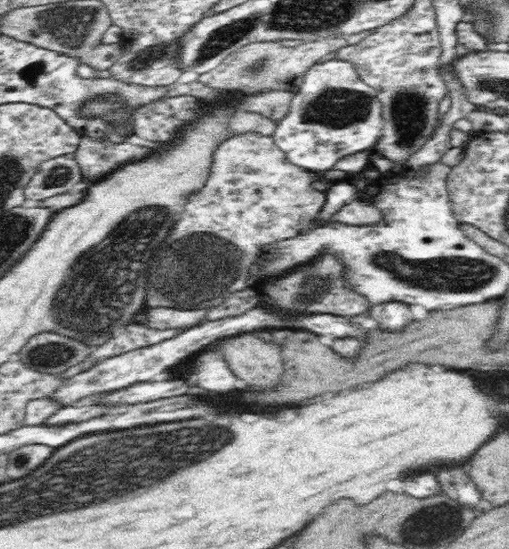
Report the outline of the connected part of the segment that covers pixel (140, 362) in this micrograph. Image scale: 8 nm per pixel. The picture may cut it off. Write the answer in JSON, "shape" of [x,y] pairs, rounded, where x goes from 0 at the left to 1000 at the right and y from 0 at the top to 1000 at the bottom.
{"shape":[[[499,561],[499,565],[487,565],[483,572],[475,576],[456,576],[456,579],[436,579],[436,583],[420,583],[420,587],[405,587],[397,594],[385,594],[385,597],[373,597],[334,619],[322,619],[314,627],[299,627],[299,630],[287,630],[287,634],[271,634],[271,638],[259,638],[259,641],[248,641],[248,645],[236,645],[236,648],[224,648],[224,652],[208,652],[200,656],[193,667],[177,670],[173,678],[141,678],[138,692],[130,692],[102,721],[94,725],[110,725],[114,732],[122,732],[130,743],[114,747],[106,758],[94,761],[90,776],[134,776],[134,772],[157,772],[157,769],[173,769],[173,765],[185,765],[185,761],[196,761],[196,758],[208,758],[216,750],[216,740],[177,740],[177,736],[153,736],[157,725],[173,721],[173,718],[204,718],[204,714],[216,714],[216,710],[236,710],[236,707],[248,707],[248,703],[259,703],[267,696],[291,696],[299,692],[306,681],[314,678],[326,678],[330,670],[338,667],[350,667],[358,656],[373,652],[381,641],[393,641],[401,638],[405,630],[413,630],[417,623],[424,619],[448,619],[448,616],[464,616],[464,608],[475,608],[475,605],[487,605],[495,608],[495,601],[554,601],[554,597],[566,597],[566,601],[593,601],[593,605],[609,605],[609,608],[621,608],[621,612],[633,612],[633,616],[692,616],[692,619],[703,619],[711,627],[719,627],[719,616],[731,612],[731,601],[715,601],[707,597],[703,590],[695,590],[692,579],[680,579],[680,576],[652,576],[652,572],[601,572],[601,576],[550,576],[550,572],[538,572],[538,568],[527,568],[527,565],[515,565],[515,561]]]}

